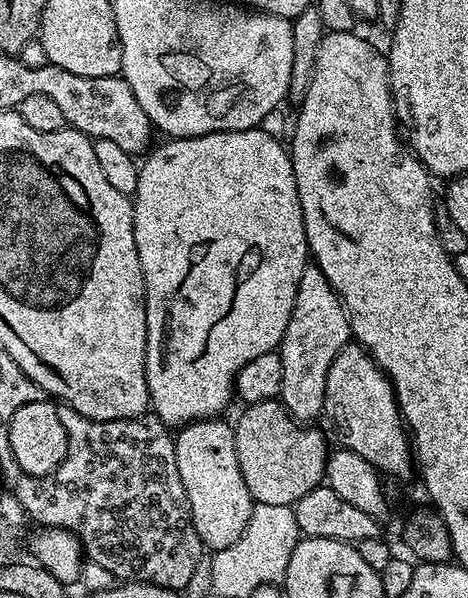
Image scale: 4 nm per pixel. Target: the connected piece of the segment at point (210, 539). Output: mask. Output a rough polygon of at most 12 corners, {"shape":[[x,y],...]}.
{"shape":[[194,420],[173,442],[195,534],[239,541],[255,503],[234,425]]}

